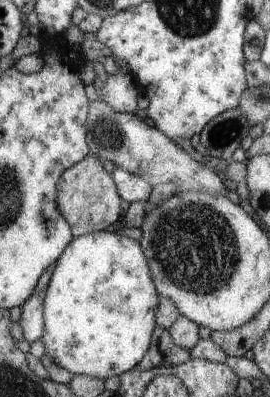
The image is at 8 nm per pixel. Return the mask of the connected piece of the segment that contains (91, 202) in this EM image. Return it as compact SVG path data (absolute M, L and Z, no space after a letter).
M97 155L82 158L77 165L65 170L57 185L58 210L66 217L66 222L73 227L74 238L84 236L88 232L104 231L104 228L116 224L122 214L121 195L118 194L117 183L112 180L112 173L104 170L104 164Z

